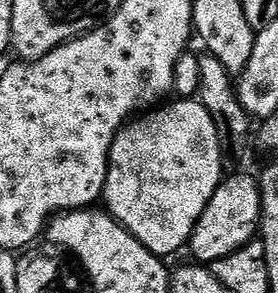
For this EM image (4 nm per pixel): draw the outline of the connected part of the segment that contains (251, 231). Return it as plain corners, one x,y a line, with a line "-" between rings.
233,175
222,178
215,189
203,217
195,225
187,247
193,250
198,264
212,265
223,257
235,253
243,245
254,242
261,222
261,188
258,180
249,175

